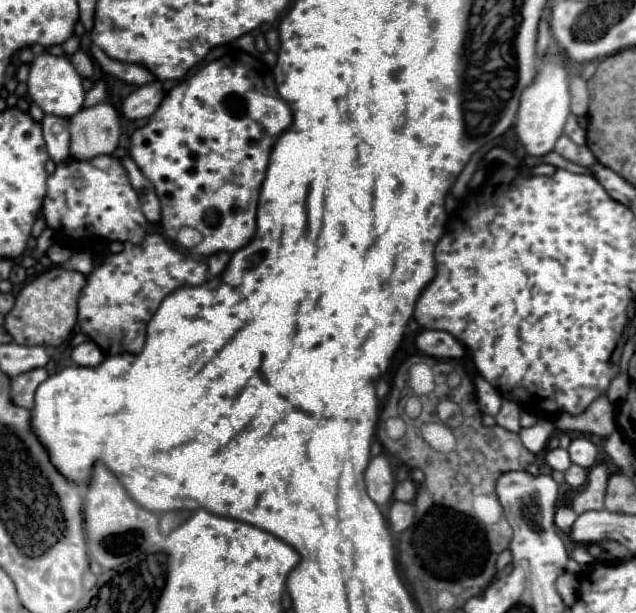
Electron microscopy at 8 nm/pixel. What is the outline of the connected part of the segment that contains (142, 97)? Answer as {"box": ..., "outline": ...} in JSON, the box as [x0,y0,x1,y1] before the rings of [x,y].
{"box":[122,82,164,120],"outline":[[[160,82],[140,86],[122,102],[122,114],[128,120],[148,118],[148,116],[152,116],[152,112],[156,112],[162,98],[164,98],[164,92],[162,92]]]}

